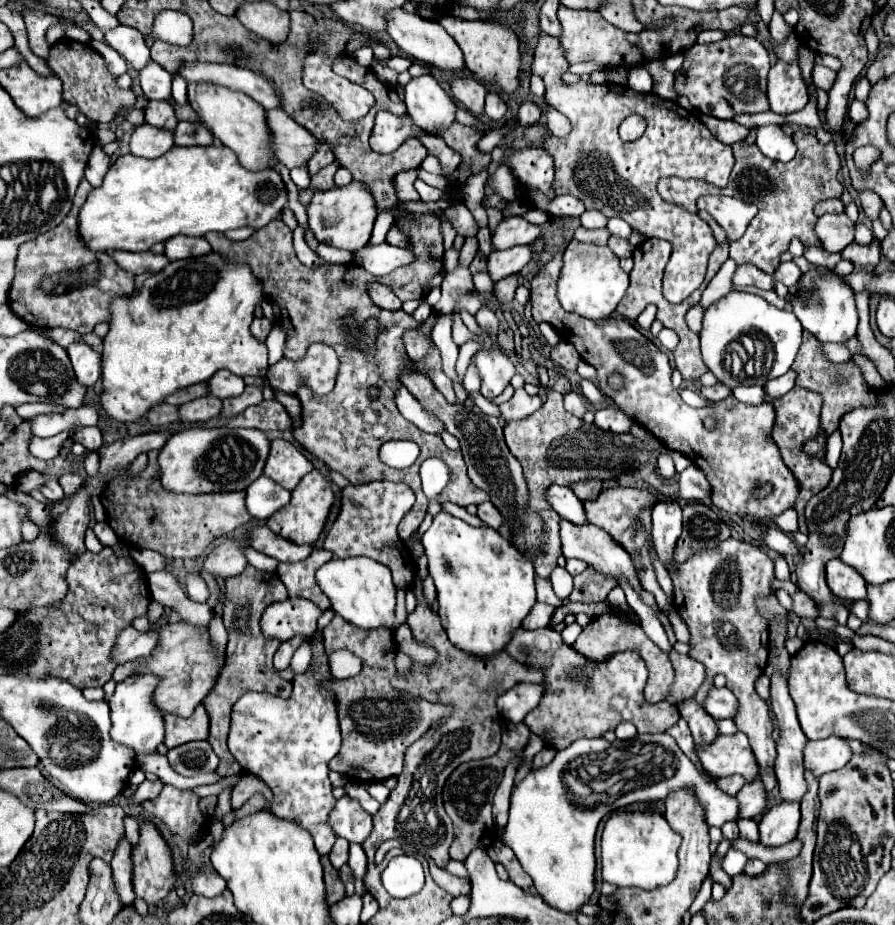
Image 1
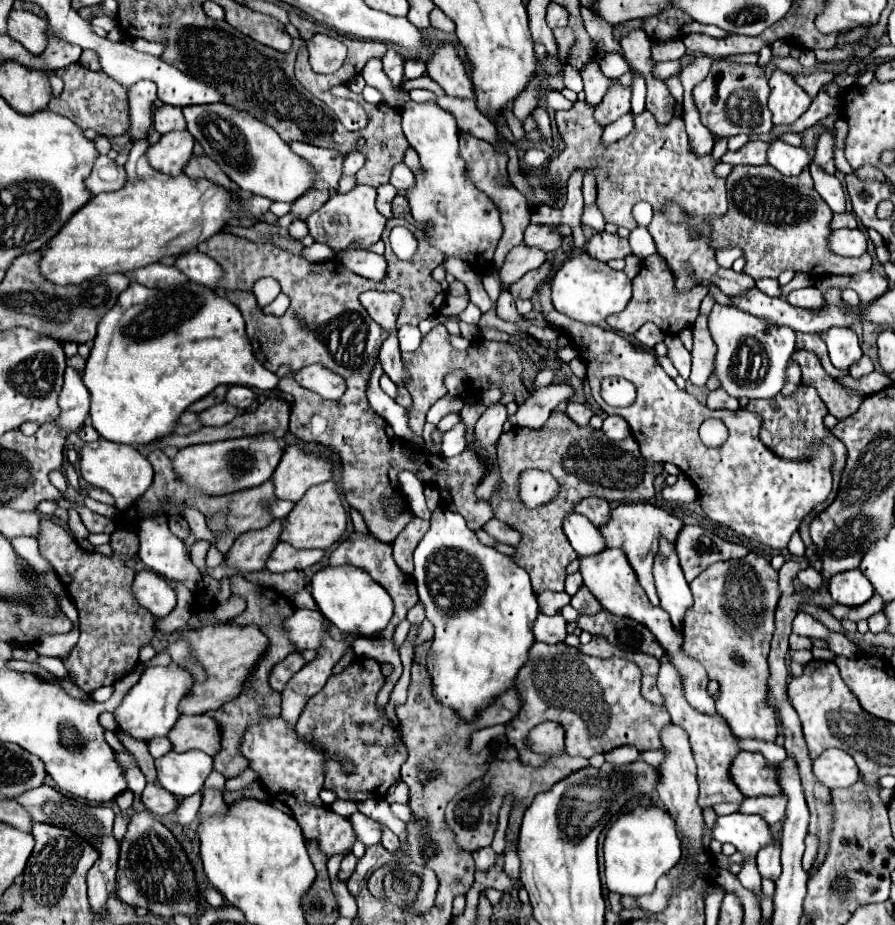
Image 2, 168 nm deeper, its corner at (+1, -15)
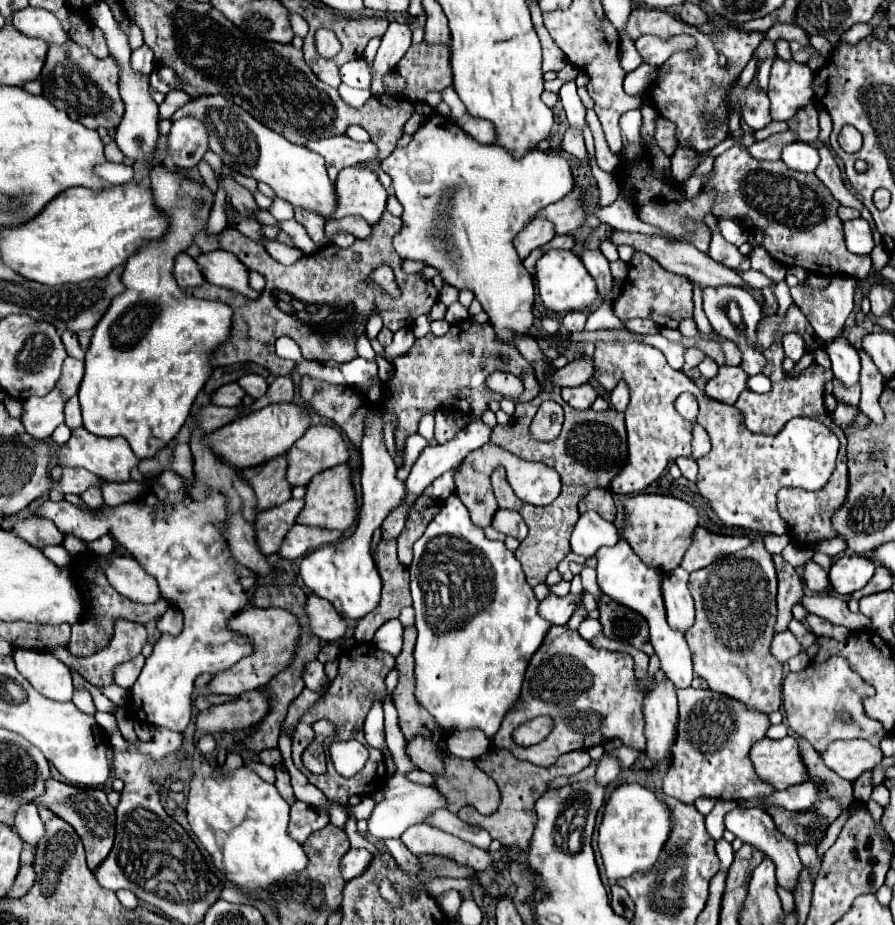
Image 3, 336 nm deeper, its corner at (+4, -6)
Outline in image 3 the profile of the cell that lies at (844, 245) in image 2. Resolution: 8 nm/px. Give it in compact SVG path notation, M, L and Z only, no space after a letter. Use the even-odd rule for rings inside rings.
M855 218L845 222L845 240L847 240L847 248L853 254L865 256L873 250L873 232L867 220L863 218Z

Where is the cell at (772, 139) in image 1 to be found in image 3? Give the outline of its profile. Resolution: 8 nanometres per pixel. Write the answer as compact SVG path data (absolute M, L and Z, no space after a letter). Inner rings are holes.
M787 144L783 148L783 156L781 160L791 168L791 170L799 170L799 172L813 172L819 166L819 152L817 148L813 148L811 144Z

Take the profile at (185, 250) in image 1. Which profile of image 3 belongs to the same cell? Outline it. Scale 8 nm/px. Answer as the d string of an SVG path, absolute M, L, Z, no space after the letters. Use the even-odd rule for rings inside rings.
M215 250L209 254L201 254L197 258L207 282L215 284L215 286L223 286L227 290L233 290L237 294L243 294L251 300L255 300L259 296L259 292L255 292L249 286L249 270L247 266L233 254L225 252L225 250Z

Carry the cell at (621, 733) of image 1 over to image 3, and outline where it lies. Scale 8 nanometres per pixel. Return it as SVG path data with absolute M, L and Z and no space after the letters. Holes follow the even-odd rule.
M603 758L601 764L599 764L599 768L597 768L595 780L597 780L597 784L607 786L609 782L613 782L617 778L619 772L621 772L621 768L617 766L617 760L615 758Z

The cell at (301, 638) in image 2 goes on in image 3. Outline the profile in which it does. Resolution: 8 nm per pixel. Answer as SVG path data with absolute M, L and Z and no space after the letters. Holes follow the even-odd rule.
M309 596L307 598L307 614L311 622L313 634L317 634L321 640L335 642L341 640L343 634L347 632L347 622L341 614L337 614L335 606L319 596Z

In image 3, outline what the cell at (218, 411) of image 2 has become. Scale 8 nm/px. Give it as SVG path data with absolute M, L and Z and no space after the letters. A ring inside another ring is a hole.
M231 382L231 384L225 384L219 390L215 390L211 402L217 404L217 406L229 406L229 408L231 406L241 406L245 394L247 392L241 390L241 386L237 382Z

